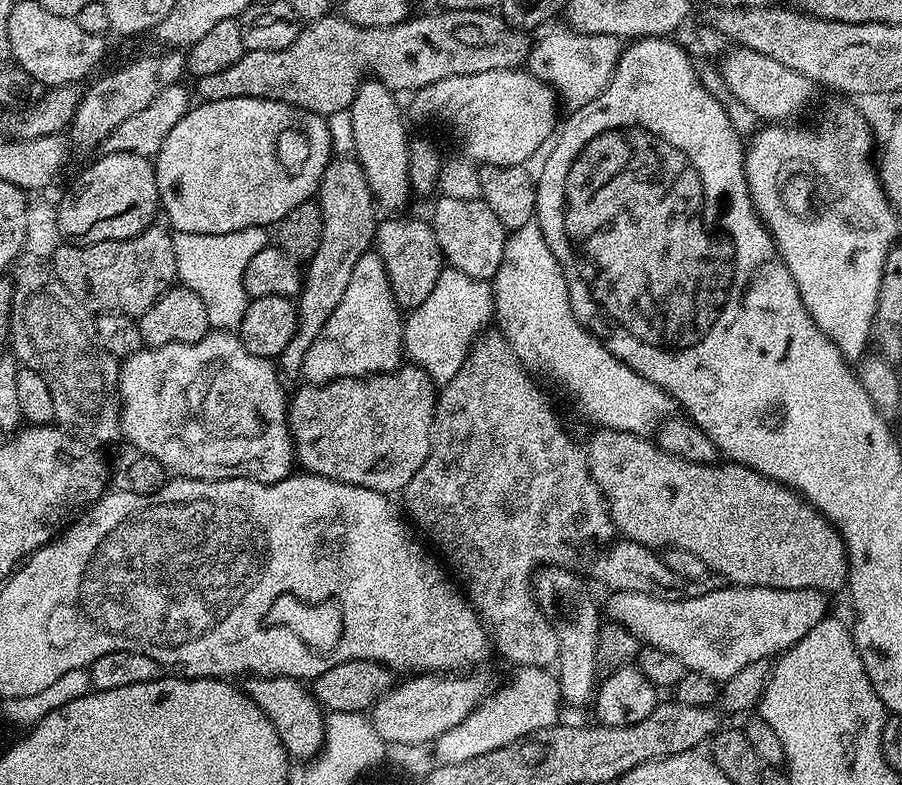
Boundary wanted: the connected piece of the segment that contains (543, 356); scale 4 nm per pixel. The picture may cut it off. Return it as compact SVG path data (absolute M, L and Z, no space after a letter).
M533 222L510 233L502 266L498 266L498 274L490 283L496 302L495 323L500 323L499 331L510 342L514 354L518 354L520 361L529 369L548 371L576 399L577 406L590 419L597 420L597 425L651 437L661 423L673 415L674 401L667 392L662 391L654 382L642 378L634 370L630 370L626 362L614 358L614 354L606 350L606 346L597 336L587 332L576 321L574 310L570 306L570 294L564 271L558 258L550 254L550 246L546 246L546 238L539 224Z

